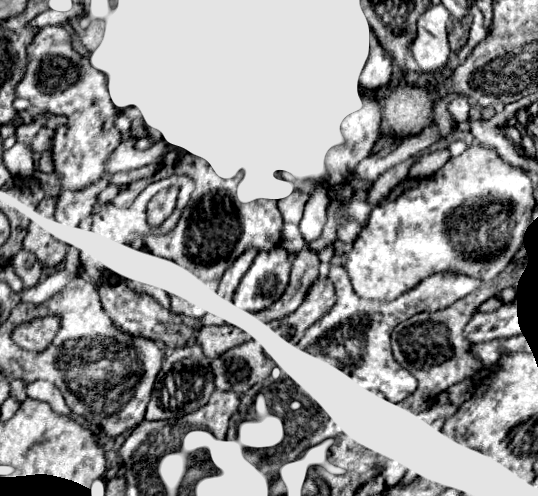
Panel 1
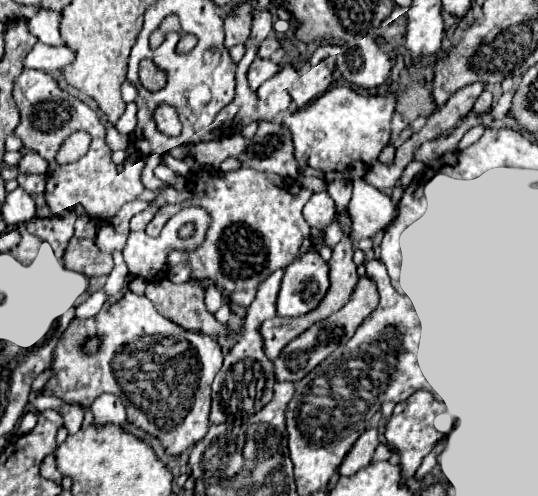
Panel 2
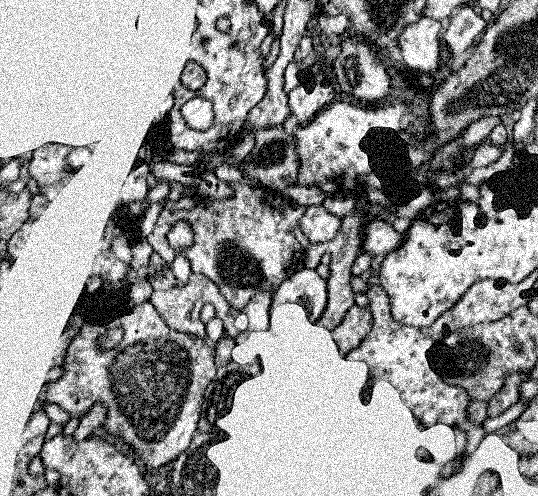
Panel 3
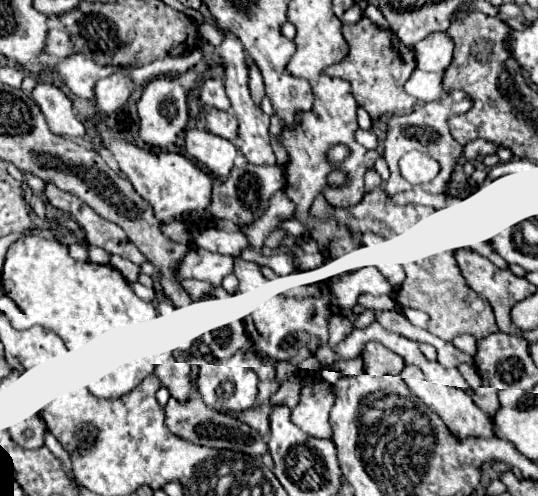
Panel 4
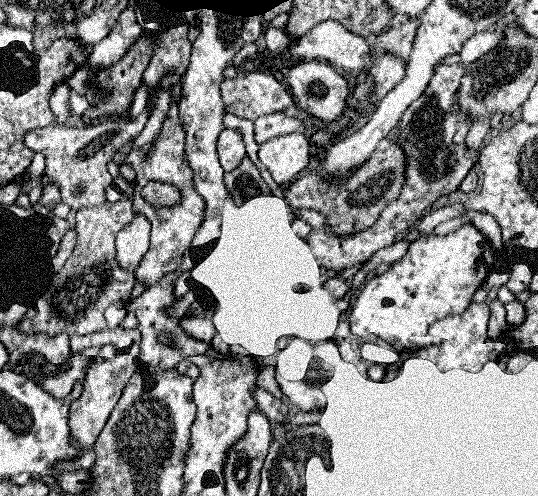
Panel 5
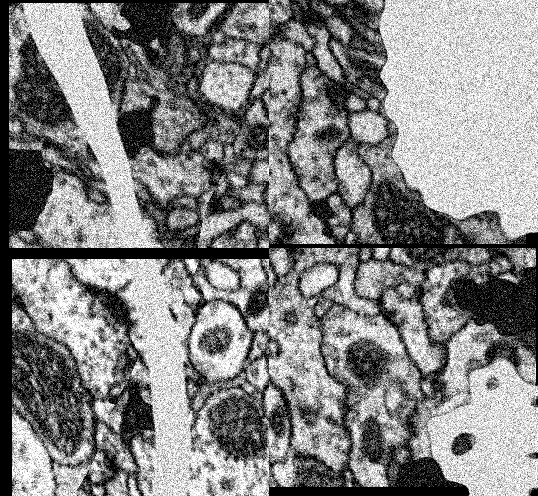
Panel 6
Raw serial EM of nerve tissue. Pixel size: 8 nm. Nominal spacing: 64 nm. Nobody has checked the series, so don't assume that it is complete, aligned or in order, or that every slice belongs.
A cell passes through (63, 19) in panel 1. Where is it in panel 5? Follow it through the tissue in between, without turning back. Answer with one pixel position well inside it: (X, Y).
(78, 105)

